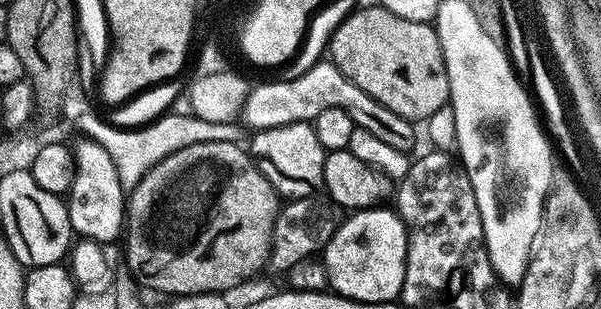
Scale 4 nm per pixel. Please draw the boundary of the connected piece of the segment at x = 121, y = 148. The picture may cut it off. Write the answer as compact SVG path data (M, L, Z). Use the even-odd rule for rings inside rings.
M166 113L155 121L139 128L122 128L118 133L118 149L110 149L108 153L114 161L121 185L126 191L136 187L138 181L146 175L160 160L164 160L170 153L192 144L204 144L210 141L223 143L245 142L248 137L247 128L239 122L210 122L202 121L191 113Z

